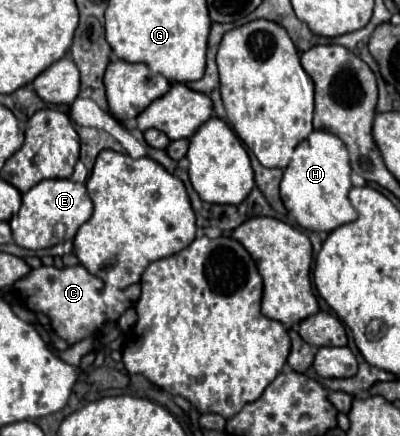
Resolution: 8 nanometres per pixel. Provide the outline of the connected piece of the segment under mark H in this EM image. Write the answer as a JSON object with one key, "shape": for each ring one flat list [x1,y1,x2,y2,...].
{"shape":[[312,131,292,155,290,165,284,169,280,183,280,197,286,211,296,219,302,229,310,231,334,231,336,227,350,223,358,217,348,201,350,191,350,163,346,145,328,131]]}

